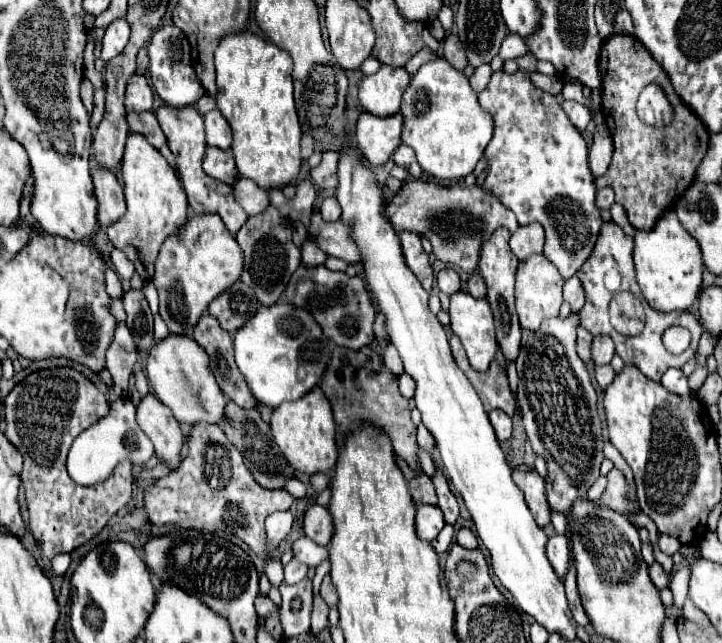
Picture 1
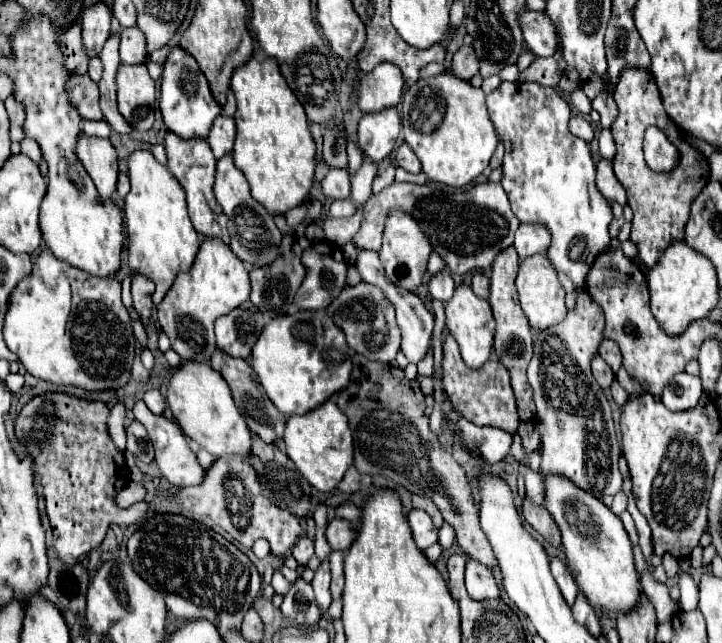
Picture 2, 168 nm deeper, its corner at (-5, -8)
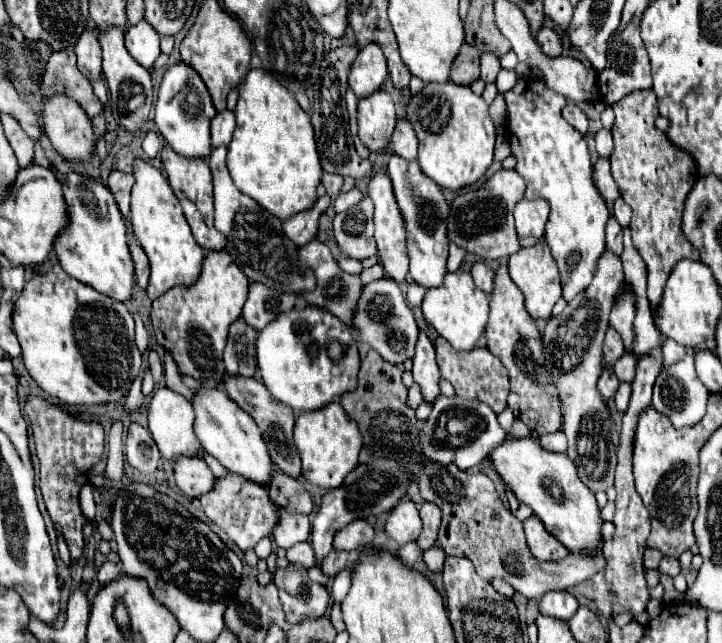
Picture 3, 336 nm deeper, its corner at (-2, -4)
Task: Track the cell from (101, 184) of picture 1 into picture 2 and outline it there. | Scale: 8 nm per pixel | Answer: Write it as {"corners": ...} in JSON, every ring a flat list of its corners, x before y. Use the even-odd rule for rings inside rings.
{"corners":[[80,131,76,149,76,157,96,183,96,189,102,197,112,197,116,193,114,185,118,179,118,155,108,139,90,137]]}

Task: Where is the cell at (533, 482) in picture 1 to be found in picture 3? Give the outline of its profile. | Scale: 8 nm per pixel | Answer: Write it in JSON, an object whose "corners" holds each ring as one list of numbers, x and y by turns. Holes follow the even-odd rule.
{"corners":[[535,515,525,519,523,527,525,527,527,543,529,543,529,547,531,547,531,551,535,553,537,559,541,559,541,561,551,561,551,559,559,561,559,559,569,555,567,547,563,547,551,533,547,533,545,525,539,523]]}

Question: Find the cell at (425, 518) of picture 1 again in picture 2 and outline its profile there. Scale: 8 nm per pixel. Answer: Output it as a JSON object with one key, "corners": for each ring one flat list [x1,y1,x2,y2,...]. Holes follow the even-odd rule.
{"corners":[[412,509,408,513,408,525,412,529,412,537,416,541,418,549,426,549,438,539,438,529,434,527,428,513,422,513,420,509]]}

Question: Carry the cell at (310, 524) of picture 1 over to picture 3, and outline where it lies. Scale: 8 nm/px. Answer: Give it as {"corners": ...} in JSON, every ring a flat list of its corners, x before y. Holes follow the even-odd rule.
{"corners":[[357,519,335,533,333,547,345,551,357,551,361,549,361,545,369,545,371,541,373,541,373,527,367,521]]}

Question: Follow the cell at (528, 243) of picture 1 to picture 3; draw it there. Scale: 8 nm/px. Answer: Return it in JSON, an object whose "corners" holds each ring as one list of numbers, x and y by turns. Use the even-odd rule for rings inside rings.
{"corners":[[521,199,515,207,515,225,517,225,519,237,543,239,547,215,549,215,547,201,541,201,541,199,525,201,525,199]]}

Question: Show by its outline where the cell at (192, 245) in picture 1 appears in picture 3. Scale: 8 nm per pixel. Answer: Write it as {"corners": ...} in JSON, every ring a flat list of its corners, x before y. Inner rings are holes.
{"corners":[[223,249,219,253,207,253,203,259,201,275,195,283,177,285,165,291,153,301,151,323,159,345,171,351,181,373,193,375,207,387,219,385,223,379,223,347,227,341,229,323,241,315,243,303,247,299,249,279,231,261,231,255]]}

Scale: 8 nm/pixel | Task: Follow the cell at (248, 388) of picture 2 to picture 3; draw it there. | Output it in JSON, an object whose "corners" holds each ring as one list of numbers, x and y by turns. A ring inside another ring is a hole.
{"corners":[[225,373,223,377,223,385,219,385,245,413,249,413,257,427,261,429,263,441,271,453,273,463,283,469,285,473,289,473,291,477,299,477,301,475,301,461,299,461,299,453,295,449,293,443,293,425,295,425,295,415,287,405,281,405,279,401,275,401,269,393,269,389,259,381,259,379,245,379,245,377,231,377,229,373]]}

